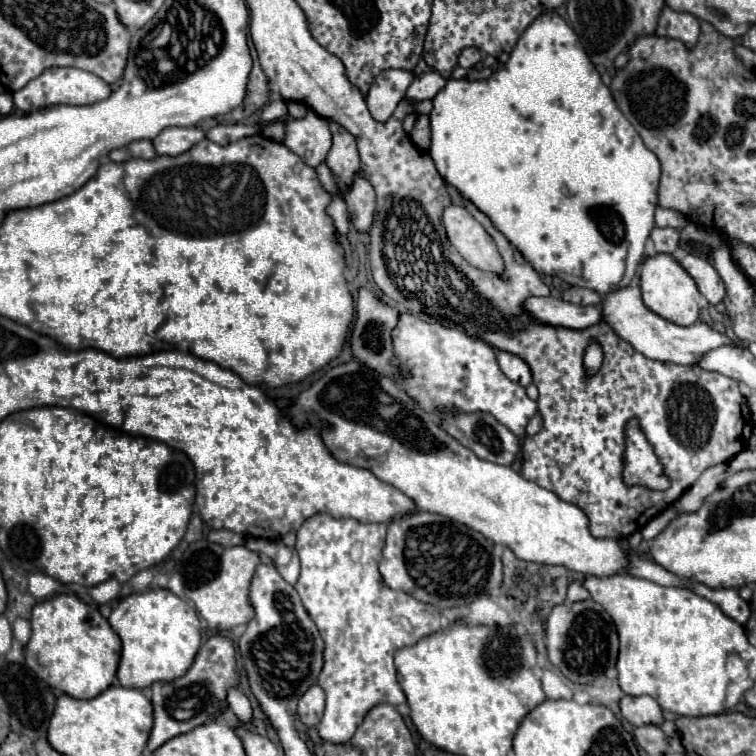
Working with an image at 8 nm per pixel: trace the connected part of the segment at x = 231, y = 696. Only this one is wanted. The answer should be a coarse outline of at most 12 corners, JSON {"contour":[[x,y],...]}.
{"contour":[[238,688],[228,690],[228,706],[240,722],[252,722],[250,700]]}

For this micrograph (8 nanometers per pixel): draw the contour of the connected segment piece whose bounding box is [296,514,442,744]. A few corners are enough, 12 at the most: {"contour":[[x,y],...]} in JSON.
{"contour":[[302,524],[296,590],[326,642],[318,734],[406,702],[394,654],[442,610],[384,588],[386,524]]}

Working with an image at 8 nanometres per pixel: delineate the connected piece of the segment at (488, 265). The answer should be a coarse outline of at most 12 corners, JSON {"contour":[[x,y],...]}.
{"contour":[[444,210],[450,244],[466,262],[502,274],[504,262],[478,220]]}

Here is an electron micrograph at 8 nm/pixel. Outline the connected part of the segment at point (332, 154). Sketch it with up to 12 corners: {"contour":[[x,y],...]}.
{"contour":[[328,120],[334,144],[326,164],[340,190],[360,170],[356,138]]}

